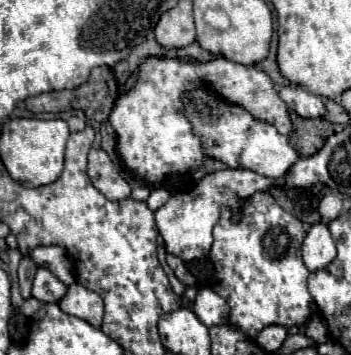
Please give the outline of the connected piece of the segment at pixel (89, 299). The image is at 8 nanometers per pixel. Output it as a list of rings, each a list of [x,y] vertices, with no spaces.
[[[79,283],[69,287],[69,293],[65,295],[65,301],[59,301],[59,307],[69,315],[89,321],[93,327],[101,327],[103,299]]]

